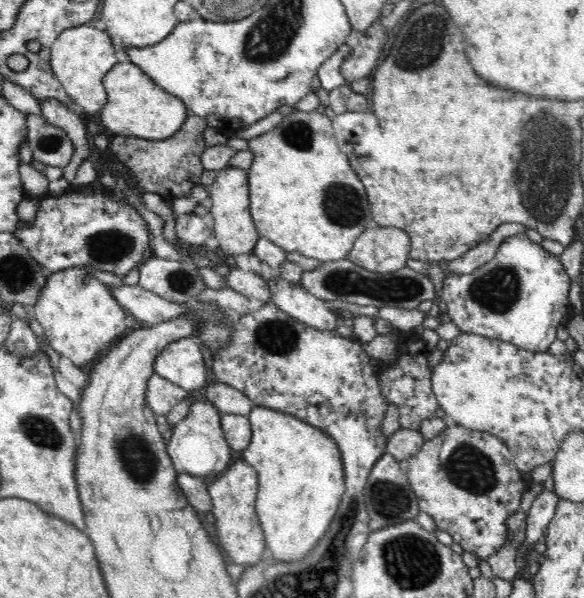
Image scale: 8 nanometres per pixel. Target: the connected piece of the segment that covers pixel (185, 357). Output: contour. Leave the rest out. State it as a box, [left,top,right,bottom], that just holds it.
[154,338,208,392]

